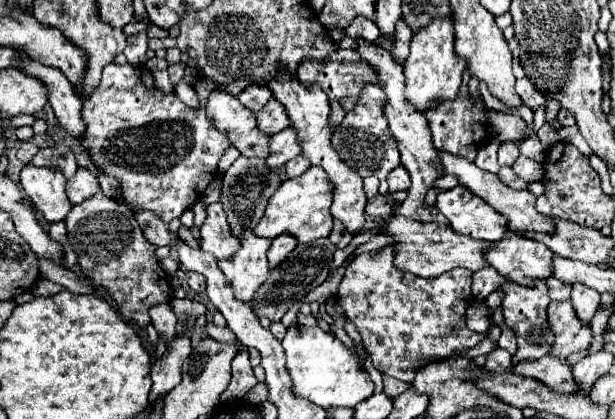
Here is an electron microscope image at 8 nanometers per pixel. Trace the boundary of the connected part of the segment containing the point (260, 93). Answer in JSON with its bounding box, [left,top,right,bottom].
[237,86,273,110]

